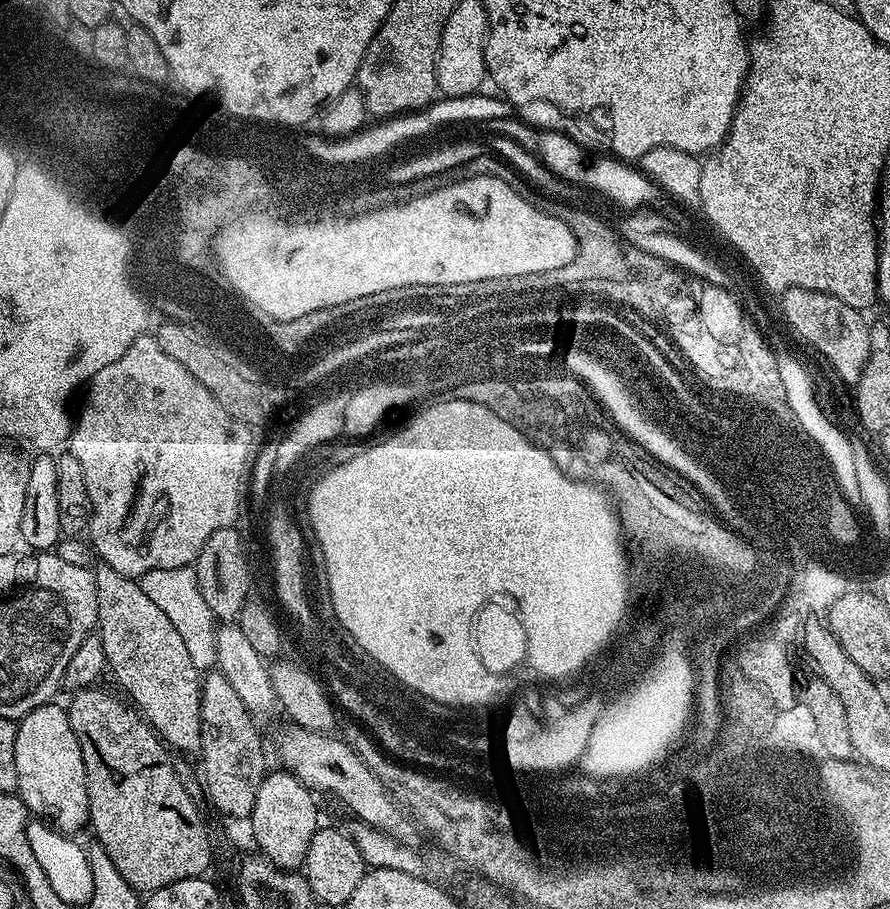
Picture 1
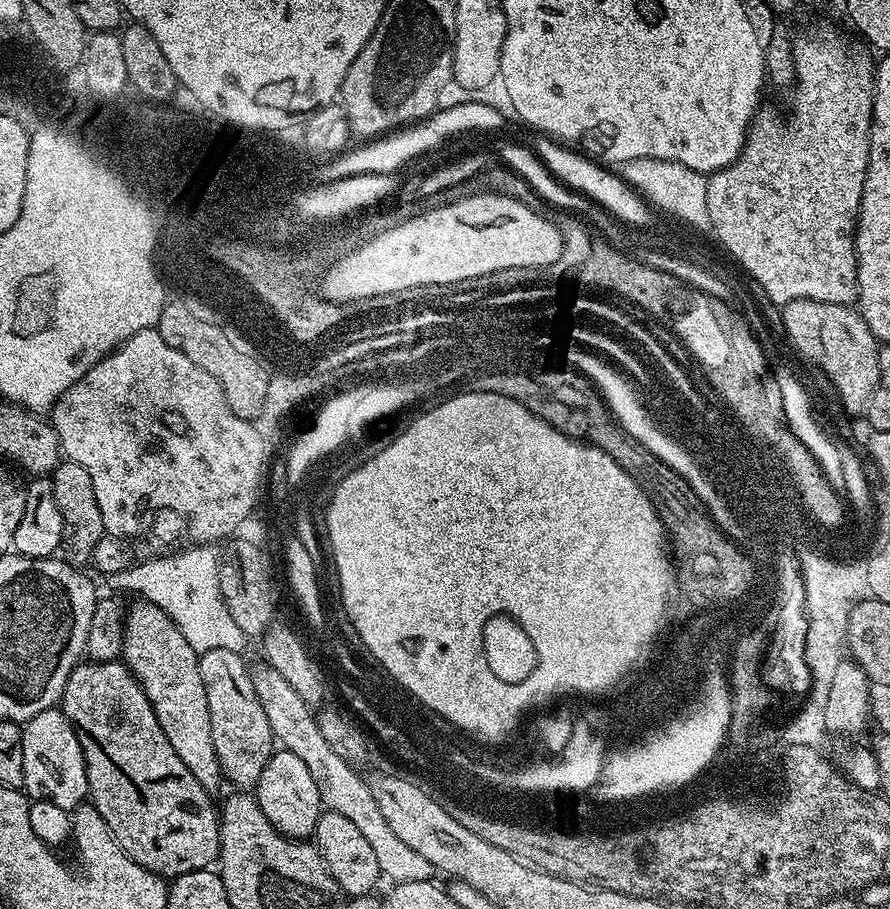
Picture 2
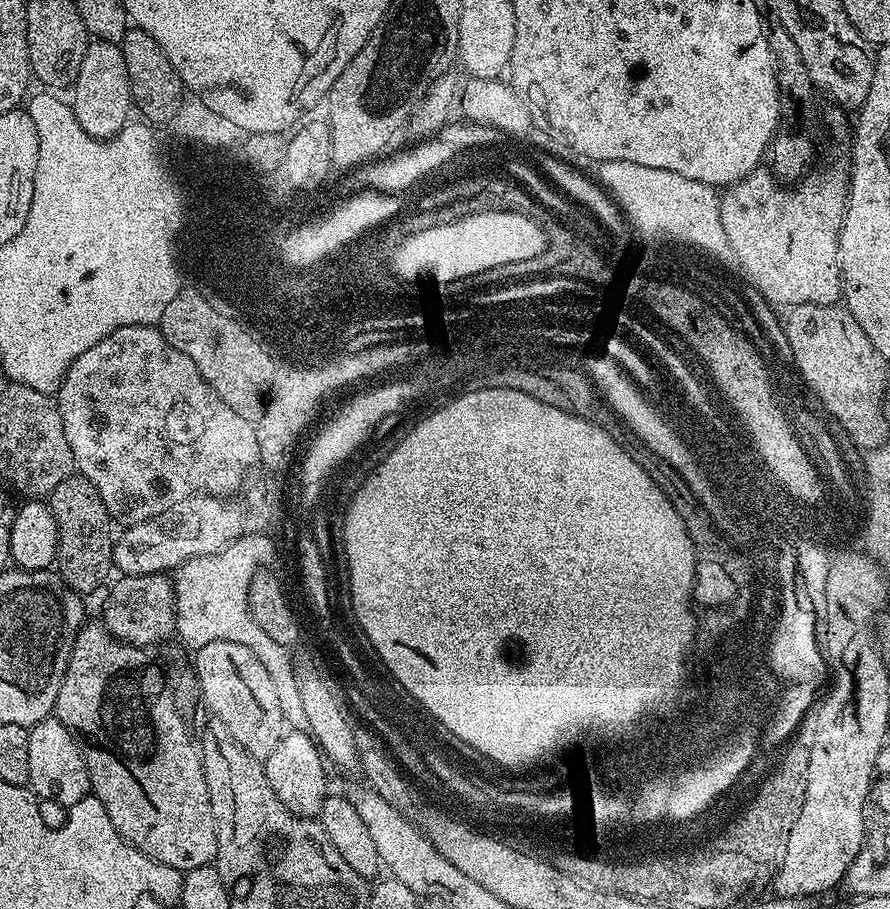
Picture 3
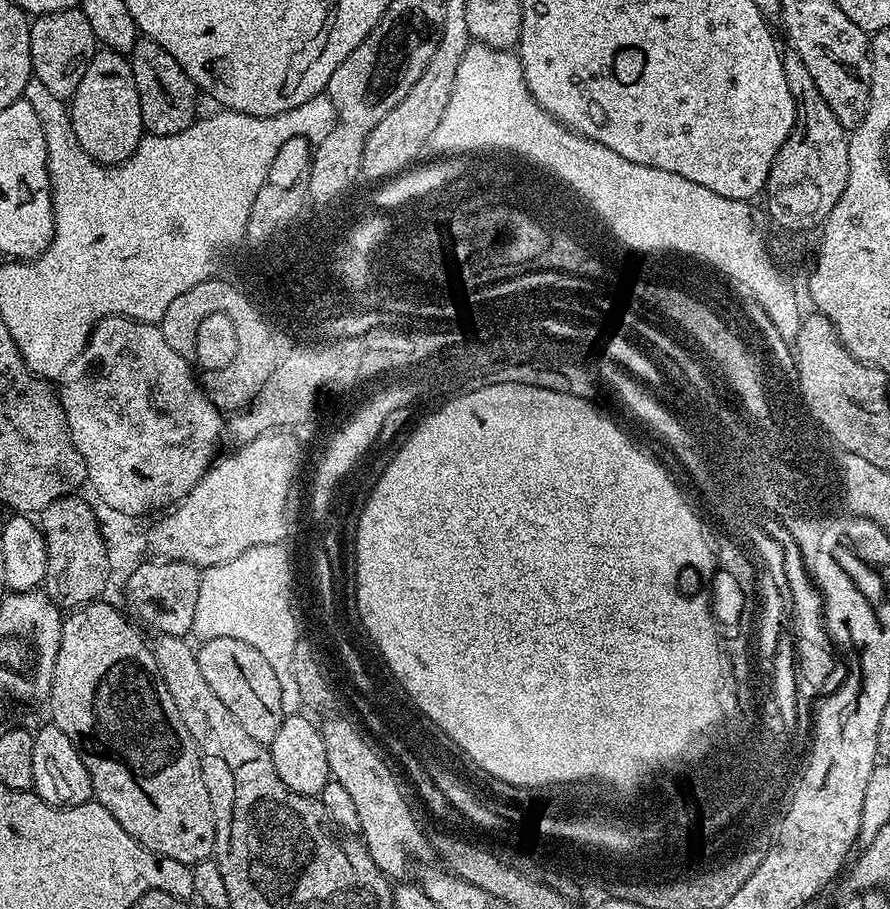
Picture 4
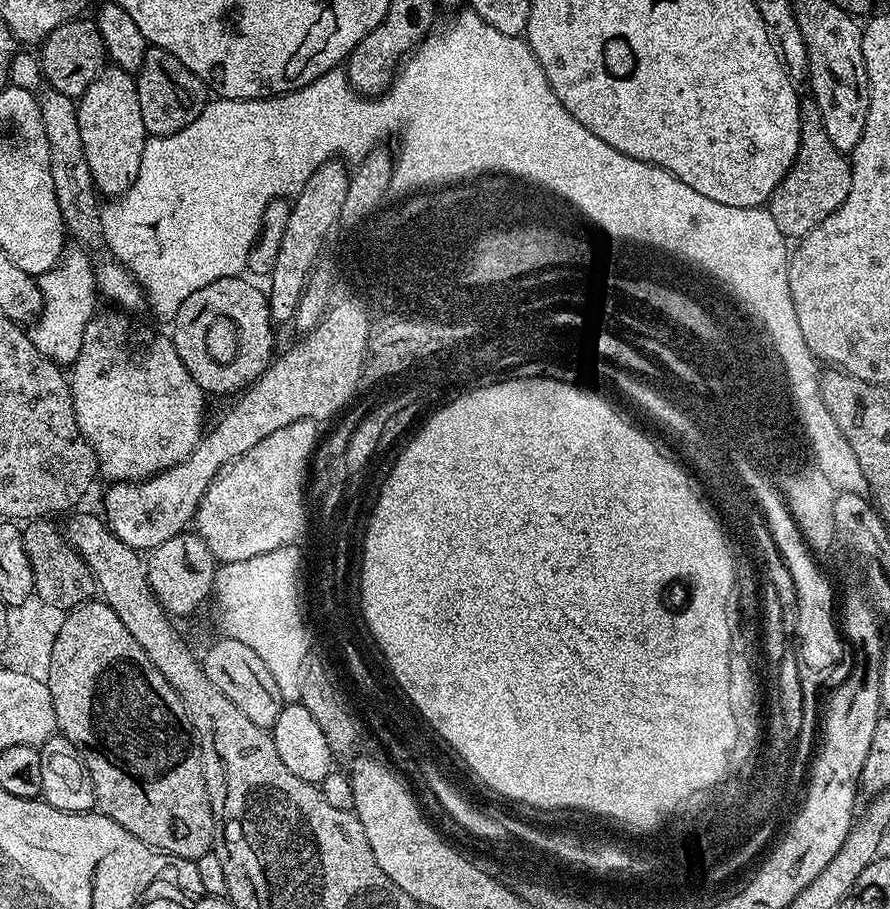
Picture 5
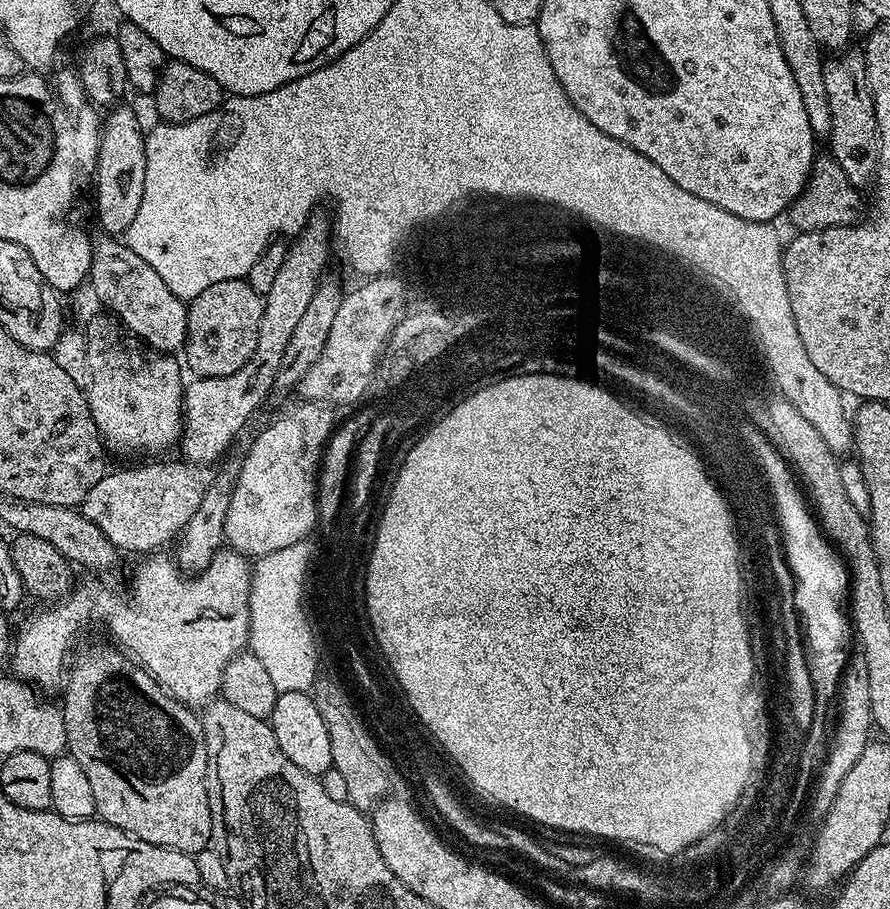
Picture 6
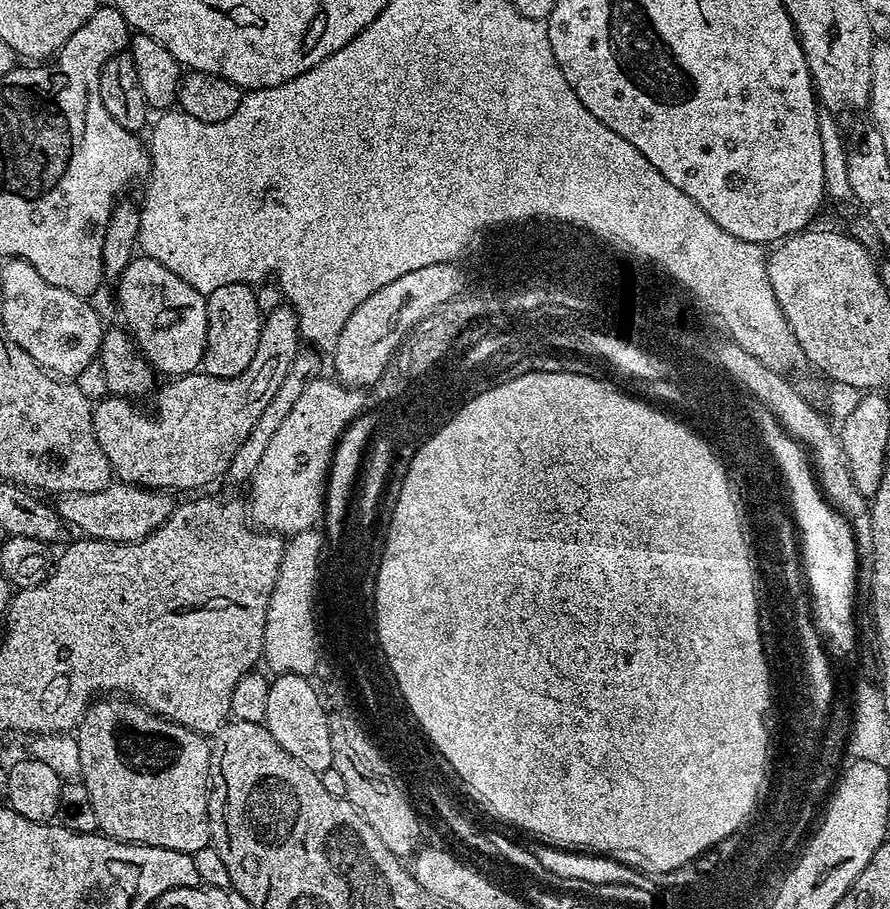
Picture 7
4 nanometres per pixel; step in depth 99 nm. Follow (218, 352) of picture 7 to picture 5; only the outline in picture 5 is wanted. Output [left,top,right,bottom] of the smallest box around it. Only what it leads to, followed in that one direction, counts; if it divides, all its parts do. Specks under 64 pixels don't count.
[170,276,274,396]

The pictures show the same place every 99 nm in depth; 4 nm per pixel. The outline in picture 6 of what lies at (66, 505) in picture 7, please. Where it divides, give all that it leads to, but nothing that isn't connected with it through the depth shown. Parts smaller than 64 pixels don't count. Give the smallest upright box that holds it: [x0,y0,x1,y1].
[82,458,213,554]

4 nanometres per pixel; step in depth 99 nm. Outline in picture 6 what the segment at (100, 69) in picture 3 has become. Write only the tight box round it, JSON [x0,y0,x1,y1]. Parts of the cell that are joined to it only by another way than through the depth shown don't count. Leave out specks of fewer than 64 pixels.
[94,108,146,237]

